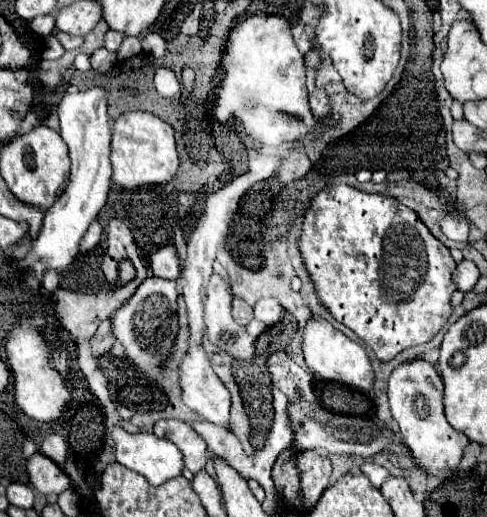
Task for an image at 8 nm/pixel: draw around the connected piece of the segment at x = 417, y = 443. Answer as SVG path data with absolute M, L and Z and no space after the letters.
M425 359L403 363L391 373L389 405L391 415L399 425L403 445L409 449L409 455L413 457L413 463L421 473L425 473L427 477L447 479L447 473L457 471L463 457L463 449L469 445L469 439L449 427L449 421L445 419L445 411L441 407L441 393L441 377L435 367Z

